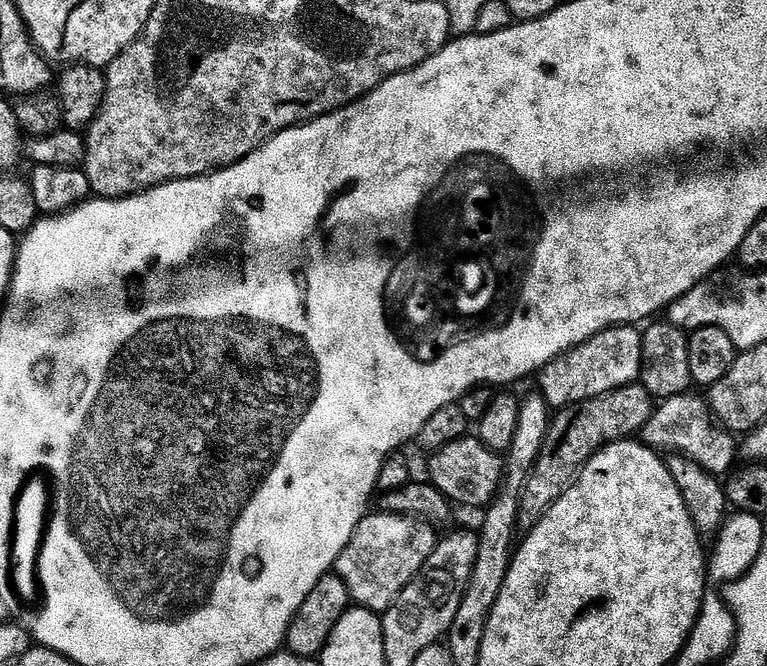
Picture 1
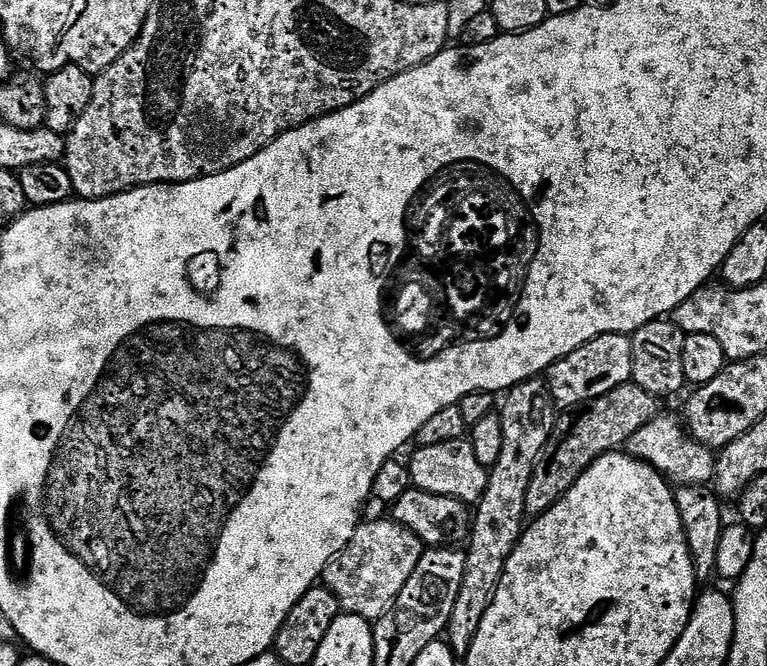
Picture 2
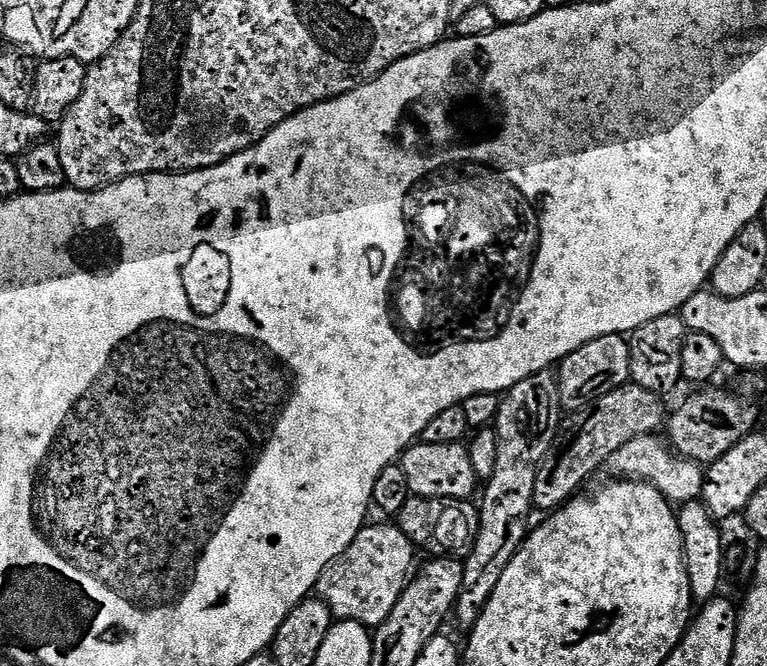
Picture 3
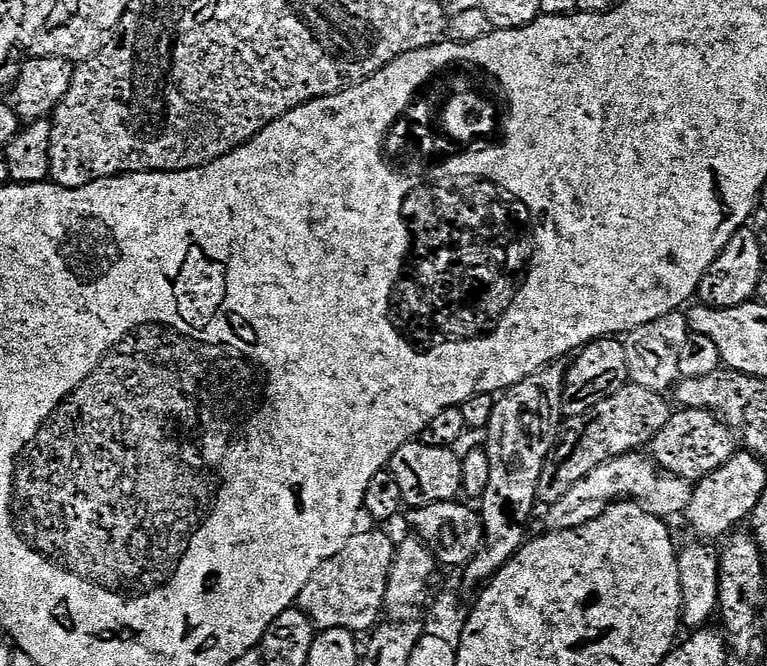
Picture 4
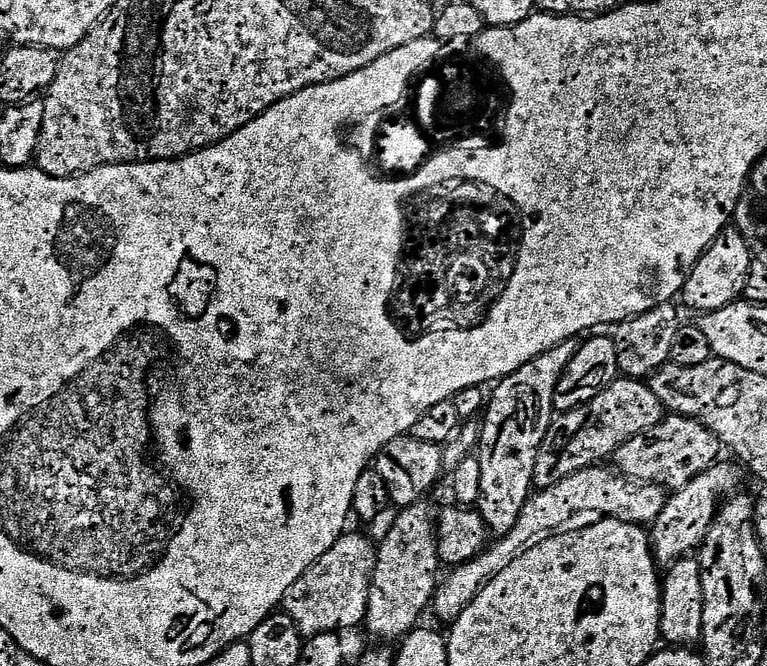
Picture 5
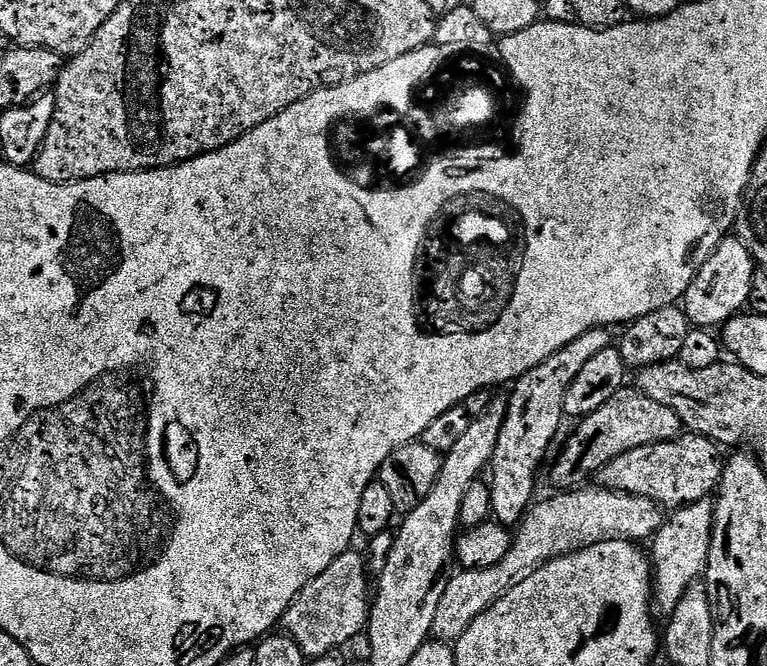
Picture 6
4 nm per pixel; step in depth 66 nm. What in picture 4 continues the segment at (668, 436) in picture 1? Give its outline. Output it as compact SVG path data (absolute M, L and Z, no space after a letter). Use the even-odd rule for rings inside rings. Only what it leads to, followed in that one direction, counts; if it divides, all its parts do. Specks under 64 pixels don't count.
M625 450L622 455L612 456L594 470L590 470L586 478L574 482L568 493L558 498L558 502L554 502L547 509L547 527L552 530L573 527L577 523L576 516L587 517L593 510L625 498L631 498L647 506L661 518L669 518L668 516L674 515L675 512L683 513L687 509L692 500L693 487L693 481L664 471L651 455L640 450Z

